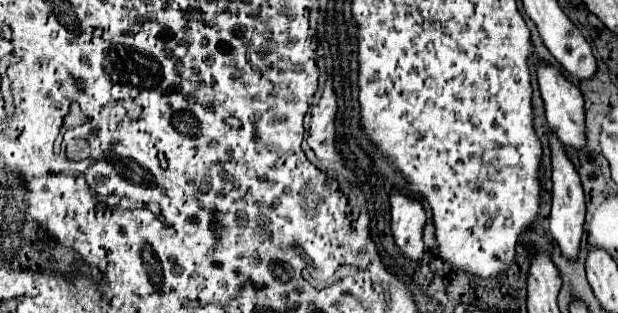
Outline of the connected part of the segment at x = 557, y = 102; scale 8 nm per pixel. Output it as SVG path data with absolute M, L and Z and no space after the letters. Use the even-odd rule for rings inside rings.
M539 63L537 67L537 83L541 91L541 99L545 103L545 113L549 127L557 133L557 137L567 147L581 149L585 145L585 113L583 113L583 95L577 85L567 81L561 71L551 67L549 63Z

